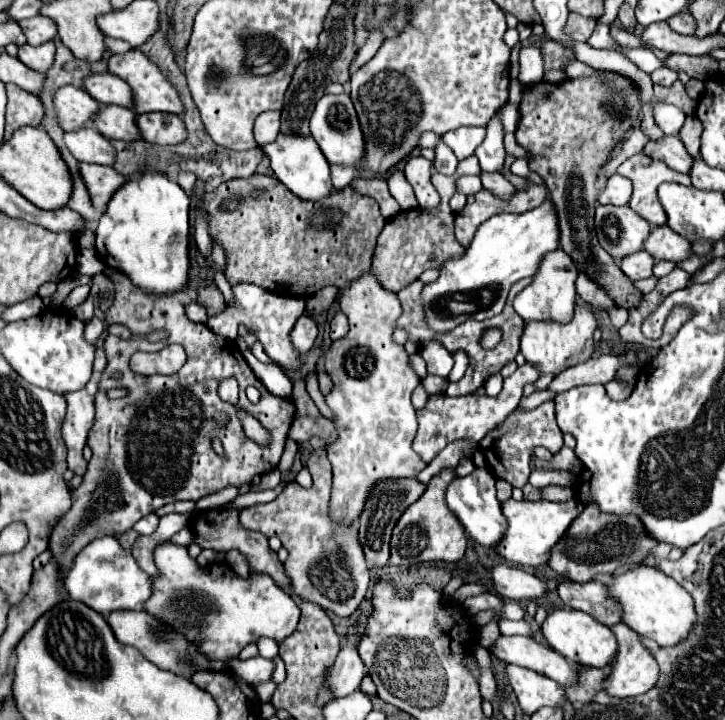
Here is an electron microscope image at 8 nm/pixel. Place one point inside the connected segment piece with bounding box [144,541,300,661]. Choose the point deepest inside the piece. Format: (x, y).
(223, 612)

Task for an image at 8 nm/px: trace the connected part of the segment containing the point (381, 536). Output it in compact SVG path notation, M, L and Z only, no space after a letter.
M412 479L386 481L384 485L380 485L380 489L376 489L376 493L372 493L372 497L368 499L368 505L360 517L360 535L358 535L358 541L364 549L364 557L370 567L384 567L388 563L388 557L390 557L388 543L390 543L392 529L394 529L396 521L400 519L400 515L406 511L406 507L410 507L422 493L424 493L424 485L420 485L418 481L412 481Z

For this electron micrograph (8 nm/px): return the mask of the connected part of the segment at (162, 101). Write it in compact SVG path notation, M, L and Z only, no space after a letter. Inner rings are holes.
M130 49L122 55L112 55L108 59L108 71L120 79L124 79L132 89L132 111L136 115L148 113L148 111L164 111L164 113L176 113L182 115L184 107L178 99L176 89L170 85L170 81L162 75L162 71L138 49Z

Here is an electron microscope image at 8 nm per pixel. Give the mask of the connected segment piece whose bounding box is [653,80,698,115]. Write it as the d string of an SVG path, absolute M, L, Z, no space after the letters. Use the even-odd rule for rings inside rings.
M676 81L671 87L654 85L654 99L658 103L667 103L681 108L686 115L695 113L698 102L691 99L681 81Z

